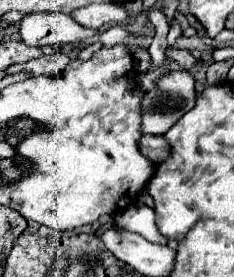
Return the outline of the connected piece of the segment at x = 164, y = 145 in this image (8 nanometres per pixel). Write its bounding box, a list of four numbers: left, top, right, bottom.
[139,135,169,165]

